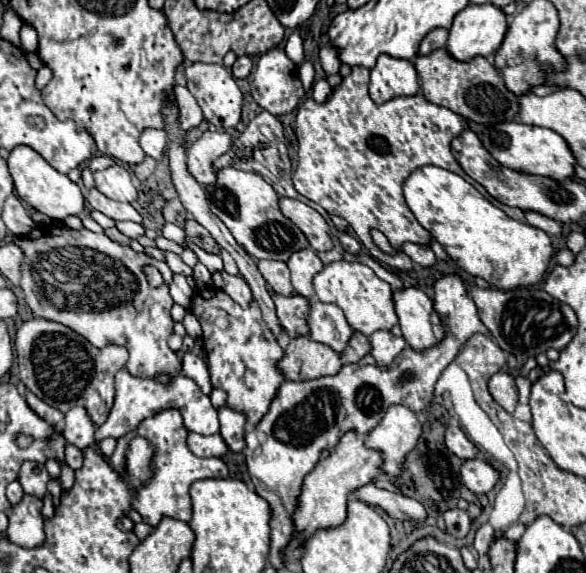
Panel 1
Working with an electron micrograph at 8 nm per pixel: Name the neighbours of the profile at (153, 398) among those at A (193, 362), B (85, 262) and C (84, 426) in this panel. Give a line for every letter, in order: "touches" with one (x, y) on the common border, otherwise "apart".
A: touches (196, 382)
B: touches (136, 375)
C: touches (94, 436)

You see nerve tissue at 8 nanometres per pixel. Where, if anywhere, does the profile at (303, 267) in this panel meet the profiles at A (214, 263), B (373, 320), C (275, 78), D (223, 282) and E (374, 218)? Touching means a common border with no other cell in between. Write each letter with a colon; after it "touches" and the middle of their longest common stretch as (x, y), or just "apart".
A: apart
B: touches (312, 281)
C: apart
D: apart
E: apart

